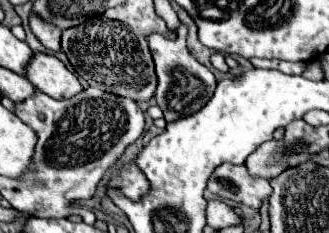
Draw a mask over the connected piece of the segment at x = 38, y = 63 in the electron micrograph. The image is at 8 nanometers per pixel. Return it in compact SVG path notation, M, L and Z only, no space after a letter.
M43 52L33 54L33 58L25 66L25 76L37 90L55 100L73 98L77 92L83 90L79 80L65 68L59 58Z

